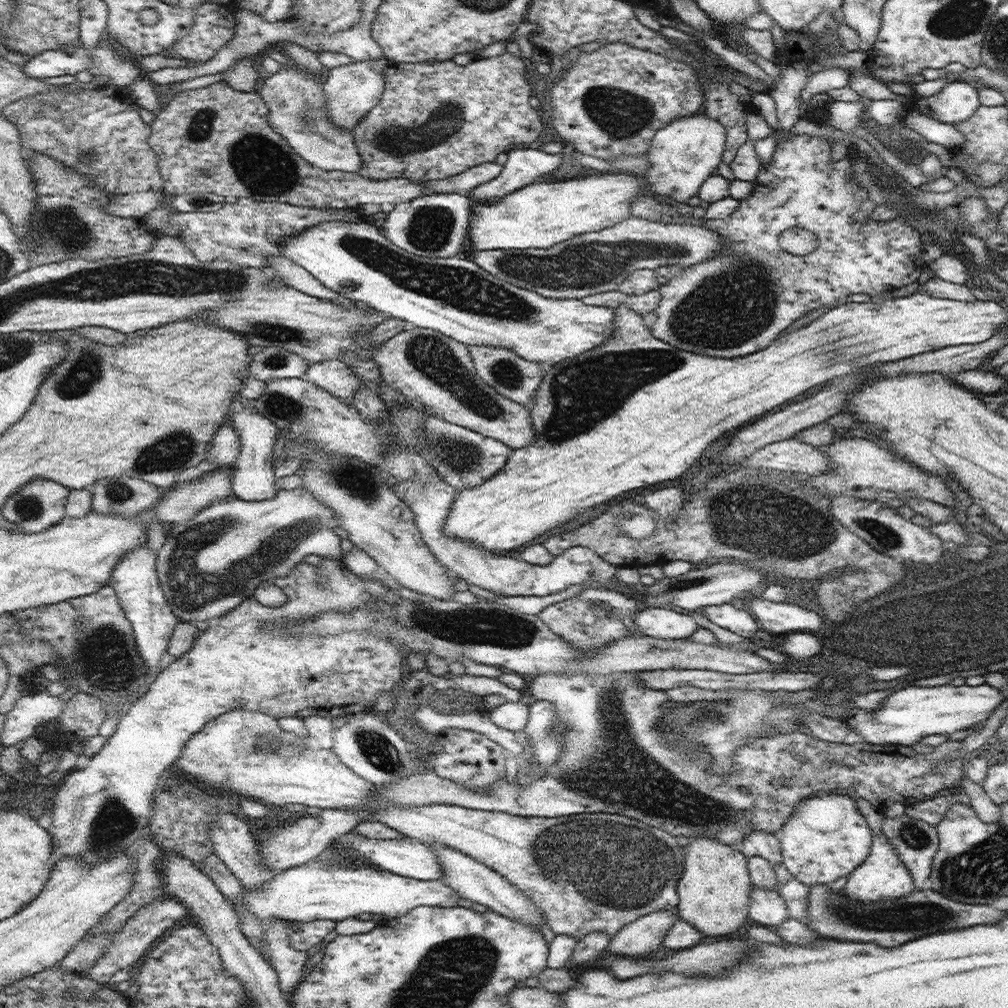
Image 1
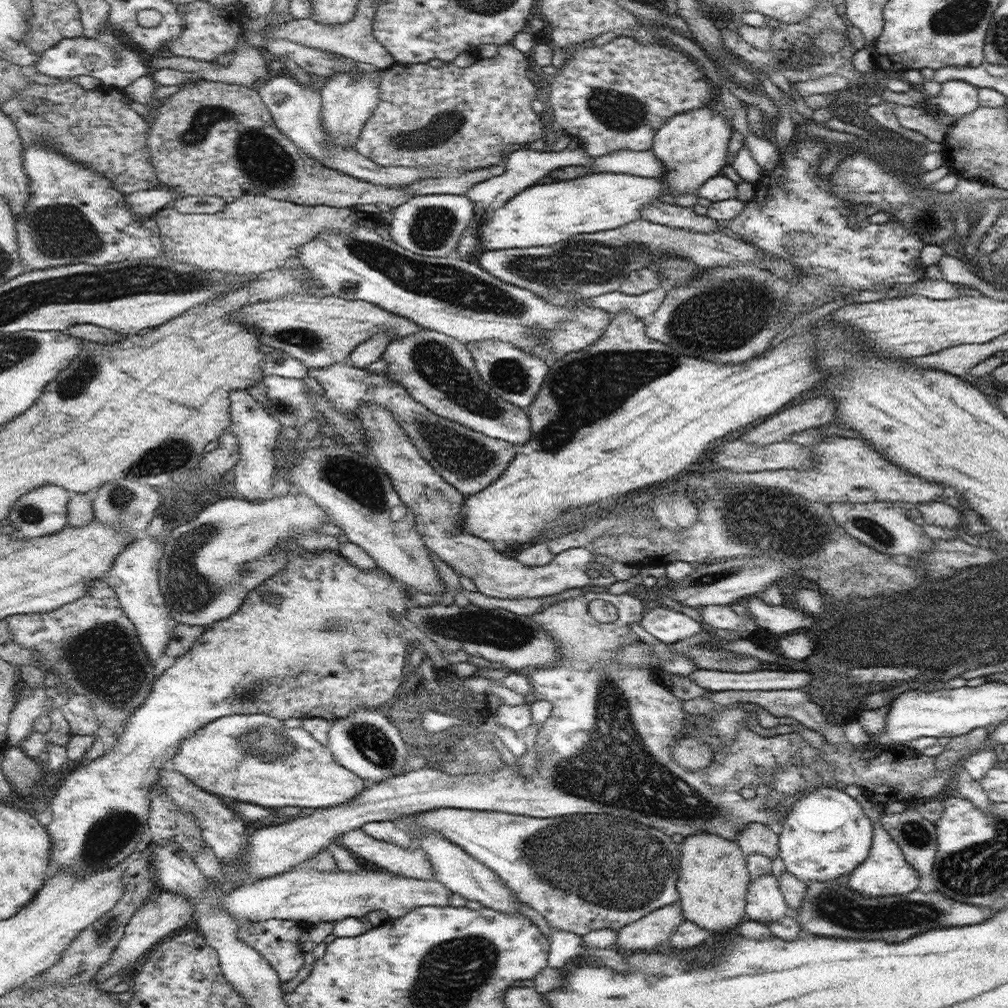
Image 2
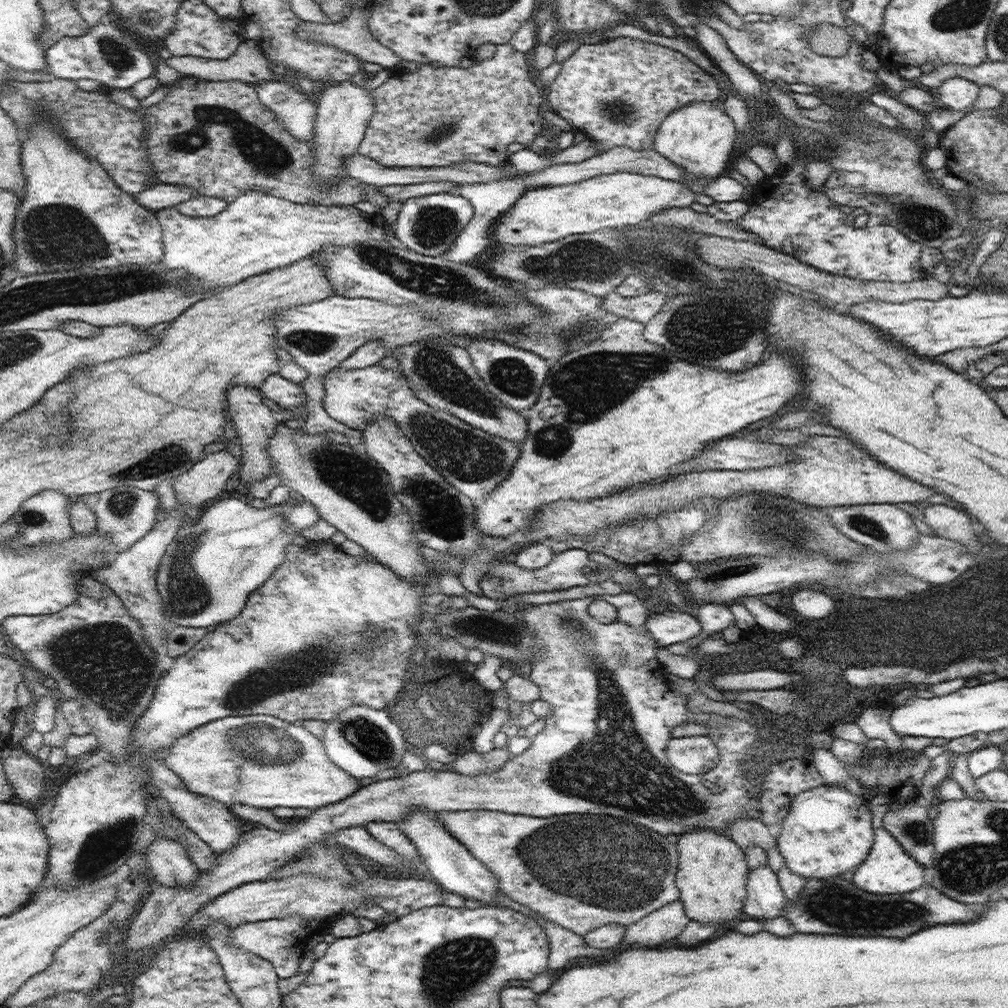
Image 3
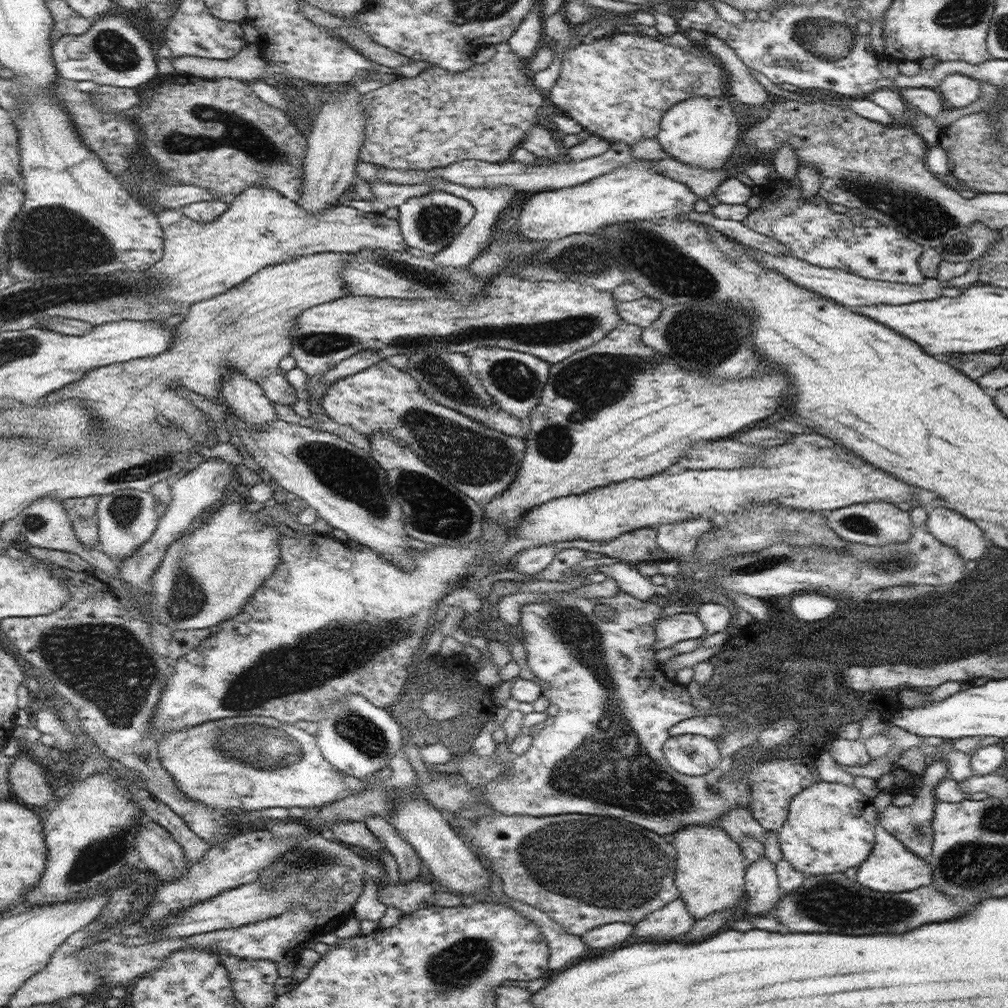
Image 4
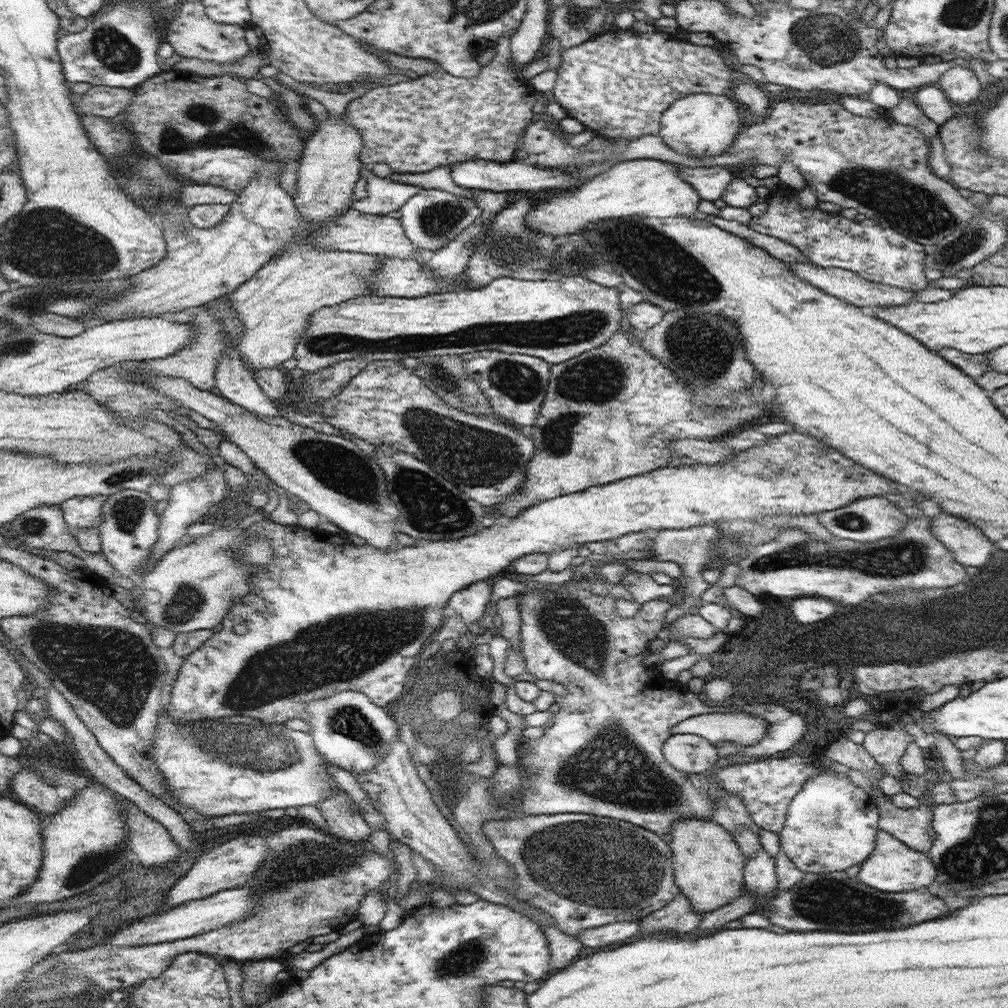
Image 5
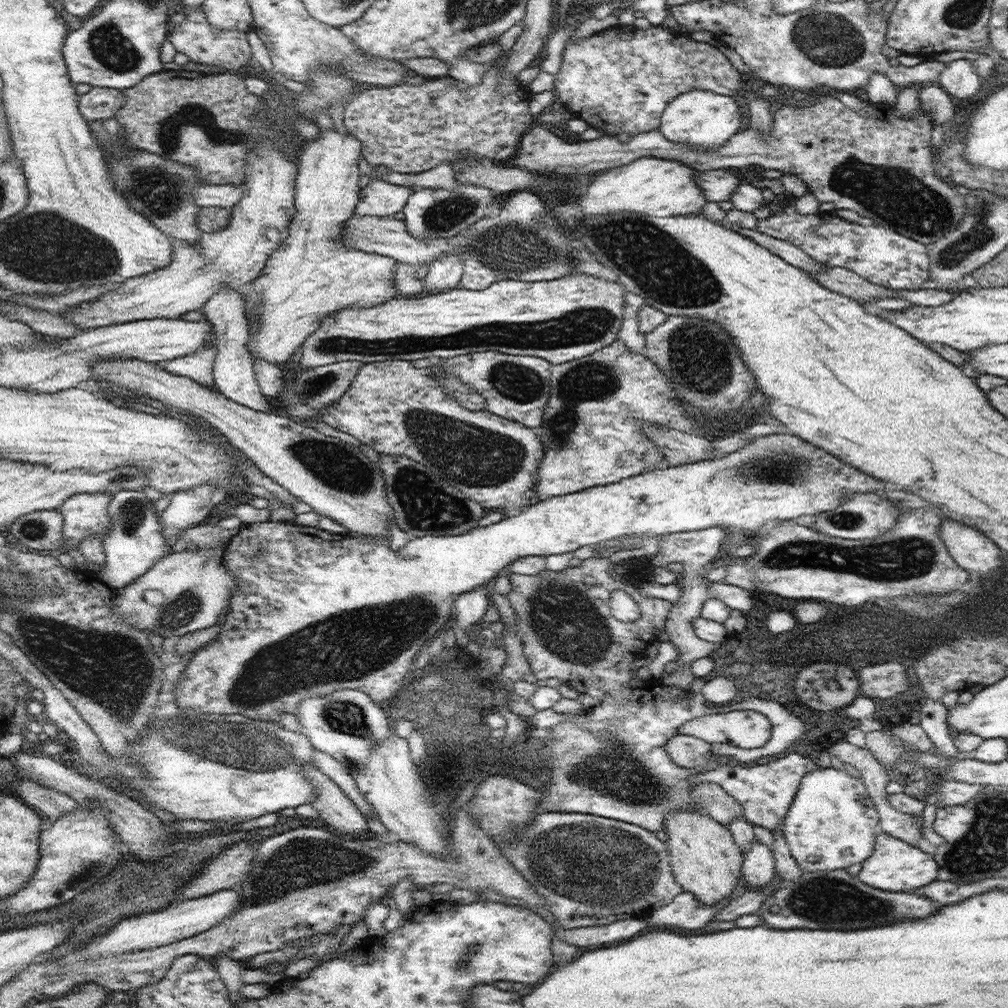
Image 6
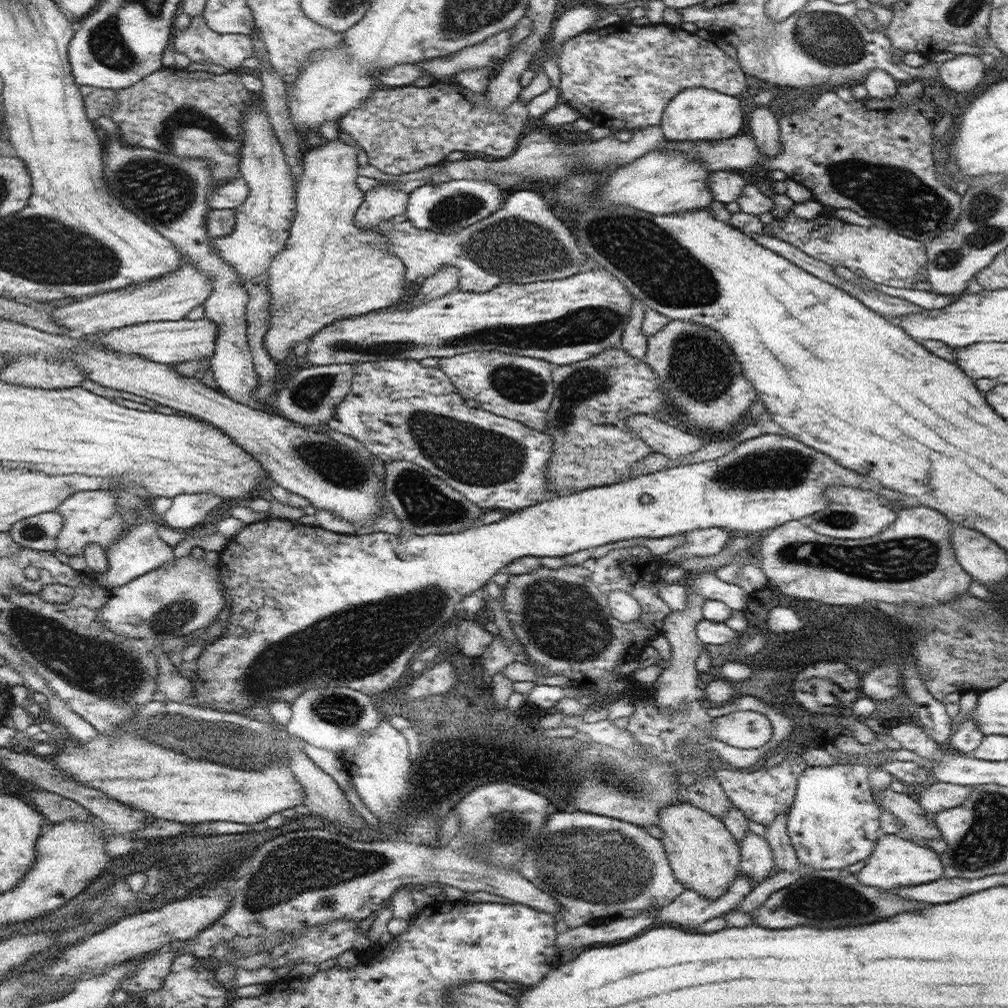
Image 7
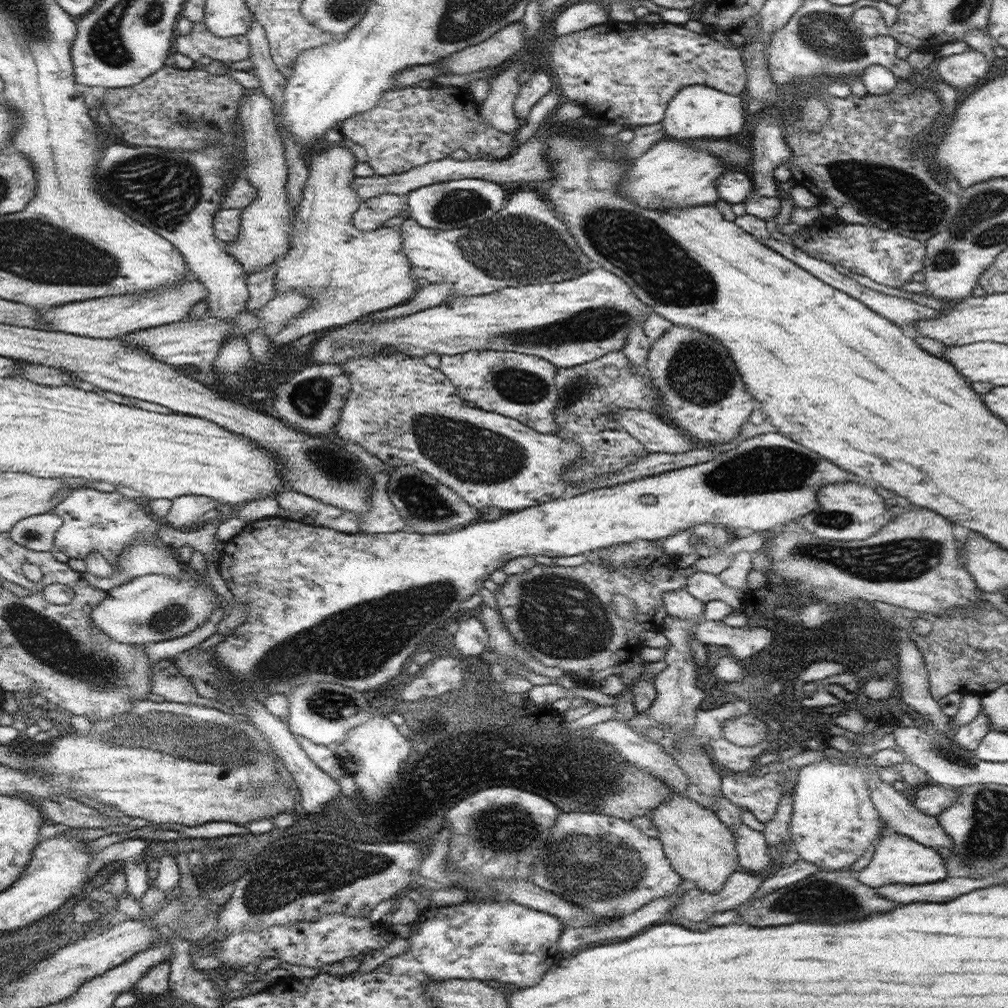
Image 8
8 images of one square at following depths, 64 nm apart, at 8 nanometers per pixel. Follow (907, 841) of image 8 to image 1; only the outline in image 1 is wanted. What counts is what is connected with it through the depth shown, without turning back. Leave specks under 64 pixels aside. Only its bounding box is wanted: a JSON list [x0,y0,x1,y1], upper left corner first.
[843,833,915,902]

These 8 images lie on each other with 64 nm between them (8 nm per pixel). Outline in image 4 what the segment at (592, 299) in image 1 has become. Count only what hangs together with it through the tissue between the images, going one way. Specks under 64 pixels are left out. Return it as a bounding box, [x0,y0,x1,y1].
[615,295,664,330]

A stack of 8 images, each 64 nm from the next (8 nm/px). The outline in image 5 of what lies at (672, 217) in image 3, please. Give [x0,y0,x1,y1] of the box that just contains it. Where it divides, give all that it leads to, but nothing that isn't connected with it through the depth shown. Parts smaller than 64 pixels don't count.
[702,215,809,262]

